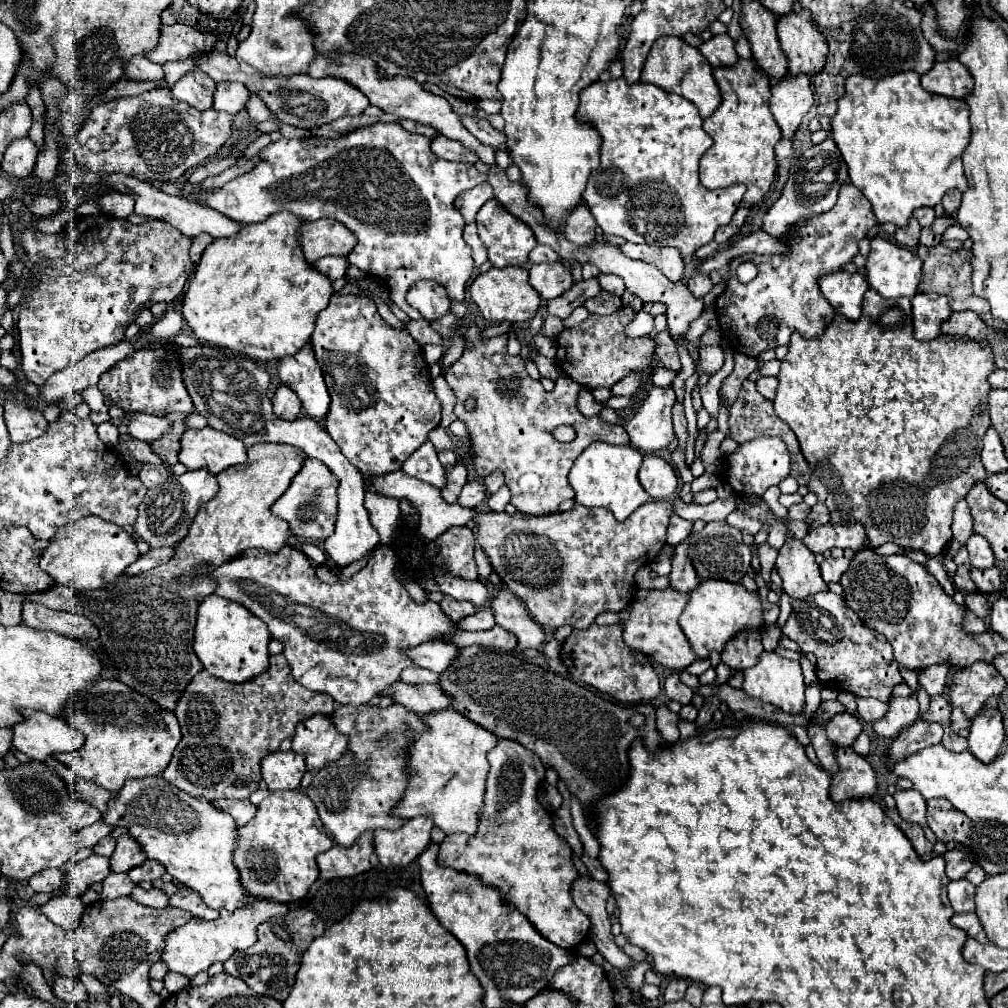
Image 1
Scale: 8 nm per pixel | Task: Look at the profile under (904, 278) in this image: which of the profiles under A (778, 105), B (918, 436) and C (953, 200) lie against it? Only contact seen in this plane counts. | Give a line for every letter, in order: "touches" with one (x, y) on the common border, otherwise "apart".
A: apart
B: touches (896, 297)
C: apart

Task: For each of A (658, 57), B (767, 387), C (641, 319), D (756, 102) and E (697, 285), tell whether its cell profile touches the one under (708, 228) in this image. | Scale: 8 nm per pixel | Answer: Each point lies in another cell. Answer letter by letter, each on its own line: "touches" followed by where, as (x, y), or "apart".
A: touches (676, 94)
B: apart
C: apart
D: touches (699, 164)
E: apart

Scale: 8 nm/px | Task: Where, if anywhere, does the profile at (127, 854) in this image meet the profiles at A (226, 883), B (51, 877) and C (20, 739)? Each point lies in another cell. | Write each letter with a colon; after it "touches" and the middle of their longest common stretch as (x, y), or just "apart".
A: touches (139, 843)
B: apart
C: apart

